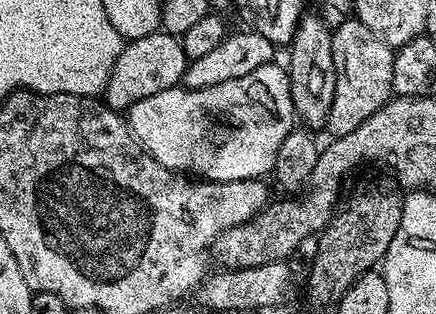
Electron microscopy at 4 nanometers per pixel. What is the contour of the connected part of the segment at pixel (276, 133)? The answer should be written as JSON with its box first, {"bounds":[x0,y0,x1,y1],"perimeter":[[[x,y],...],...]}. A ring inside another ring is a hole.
{"bounds":[127,63,295,183],"perimeter":[[[279,63],[259,65],[247,77],[207,89],[190,91],[178,85],[155,97],[143,97],[127,112],[137,144],[170,171],[192,172],[211,183],[265,177],[276,168],[279,145],[295,127],[289,73]]]}

